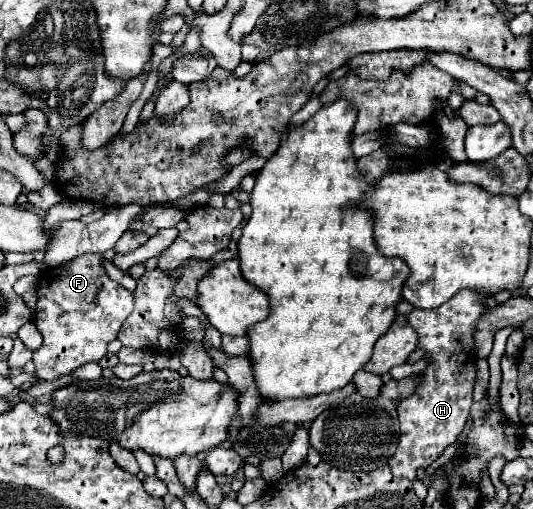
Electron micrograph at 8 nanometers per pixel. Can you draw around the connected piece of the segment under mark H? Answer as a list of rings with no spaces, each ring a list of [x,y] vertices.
[[[460,291],[456,297],[443,303],[436,309],[414,309],[406,319],[418,333],[418,347],[426,349],[428,359],[432,361],[424,373],[422,385],[408,399],[398,405],[400,421],[400,441],[398,449],[388,461],[396,477],[414,481],[418,467],[430,467],[442,451],[456,443],[462,433],[470,405],[472,405],[472,387],[476,381],[476,355],[472,333],[486,311],[480,303],[480,295],[474,291]]]

